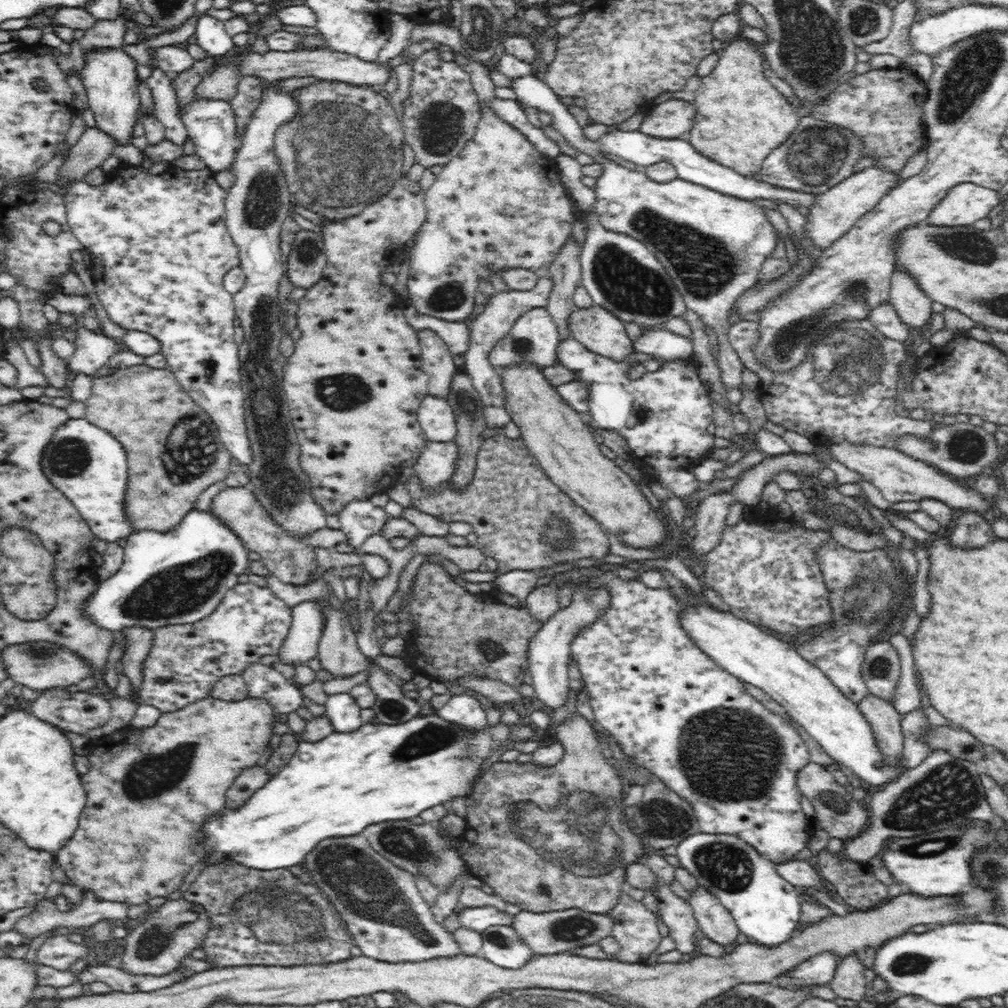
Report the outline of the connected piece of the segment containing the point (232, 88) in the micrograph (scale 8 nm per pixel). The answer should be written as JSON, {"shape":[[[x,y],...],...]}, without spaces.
{"shape":[[[222,63],[196,86],[196,99],[230,100],[238,92],[240,69],[232,63]]]}

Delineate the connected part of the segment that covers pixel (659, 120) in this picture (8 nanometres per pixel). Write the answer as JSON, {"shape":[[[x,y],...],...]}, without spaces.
{"shape":[[[668,99],[654,107],[638,129],[643,134],[676,140],[686,137],[695,124],[696,113],[692,101]]]}

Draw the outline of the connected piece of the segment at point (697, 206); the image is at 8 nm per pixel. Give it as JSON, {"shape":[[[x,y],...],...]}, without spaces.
{"shape":[[[533,74],[511,79],[511,86],[517,94],[517,98],[526,102],[530,107],[540,112],[552,115],[552,127],[559,131],[566,141],[577,149],[579,153],[585,153],[594,158],[594,161],[604,166],[604,175],[597,178],[596,189],[593,198],[596,201],[592,213],[599,219],[599,223],[606,230],[628,234],[640,240],[656,259],[662,263],[665,271],[671,276],[673,286],[681,292],[688,309],[696,312],[701,320],[712,330],[719,340],[719,356],[717,365],[720,369],[720,380],[726,391],[739,388],[742,385],[742,370],[744,369],[741,358],[730,346],[727,330],[731,327],[728,315],[733,308],[737,295],[746,289],[752,288],[759,279],[759,272],[771,253],[779,244],[776,237],[776,229],[764,213],[764,204],[739,199],[722,194],[676,178],[668,183],[658,183],[649,180],[642,171],[628,170],[626,167],[604,159],[597,142],[584,135],[584,128],[576,122],[569,112],[568,107],[558,99],[556,94],[546,83],[537,79]]]}

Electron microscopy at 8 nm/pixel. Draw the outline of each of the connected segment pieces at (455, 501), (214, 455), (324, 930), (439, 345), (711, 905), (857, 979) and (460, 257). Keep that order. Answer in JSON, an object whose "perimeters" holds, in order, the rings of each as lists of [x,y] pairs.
{"perimeters":[[[[500,433],[484,439],[476,462],[472,482],[464,488],[445,483],[438,490],[427,490],[415,473],[405,488],[416,509],[448,524],[471,524],[472,532],[477,534],[476,546],[498,563],[496,574],[521,570],[552,577],[574,567],[626,564],[625,557],[608,554],[613,537],[548,478],[521,437],[510,439]]],[[[148,365],[129,366],[93,380],[92,397],[85,401],[85,419],[109,432],[126,450],[128,480],[124,510],[131,528],[165,533],[194,508],[196,499],[208,486],[225,480],[232,458],[221,441],[210,415],[186,393],[174,373]]],[[[238,863],[208,865],[188,890],[182,893],[182,898],[194,905],[202,905],[210,917],[210,929],[200,948],[205,950],[207,956],[204,960],[210,963],[212,969],[244,965],[288,966],[338,962],[349,959],[350,948],[355,945],[341,914],[335,910],[330,899],[317,886],[310,883],[306,886],[300,878],[282,868],[260,871]]],[[[421,330],[418,332],[418,338],[423,369],[428,375],[429,395],[446,398],[450,393],[452,378],[458,371],[453,354],[440,335],[434,331]]],[[[697,886],[689,898],[699,929],[706,938],[721,944],[728,950],[736,946],[738,925],[728,909],[708,890]]],[[[850,954],[837,964],[833,979],[827,983],[837,997],[857,1002],[863,1000],[866,992],[866,974],[861,960],[860,954]]],[[[454,52],[453,60],[470,73],[480,107],[480,125],[460,155],[454,156],[448,164],[442,166],[442,172],[425,192],[427,219],[413,236],[414,247],[405,278],[408,297],[418,313],[448,322],[469,322],[478,309],[474,303],[474,293],[477,291],[478,277],[483,273],[483,265],[493,265],[498,273],[510,268],[525,268],[535,273],[546,270],[569,242],[579,214],[553,161],[544,157],[524,137],[523,132],[505,124],[489,109],[490,100],[495,98],[496,86],[488,76],[487,67],[476,60],[465,59],[460,53]]]]}

